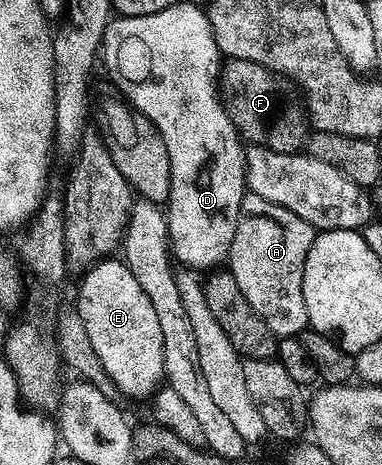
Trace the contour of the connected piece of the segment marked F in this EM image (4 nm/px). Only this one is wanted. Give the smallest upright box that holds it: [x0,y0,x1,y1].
[220,58,308,155]

